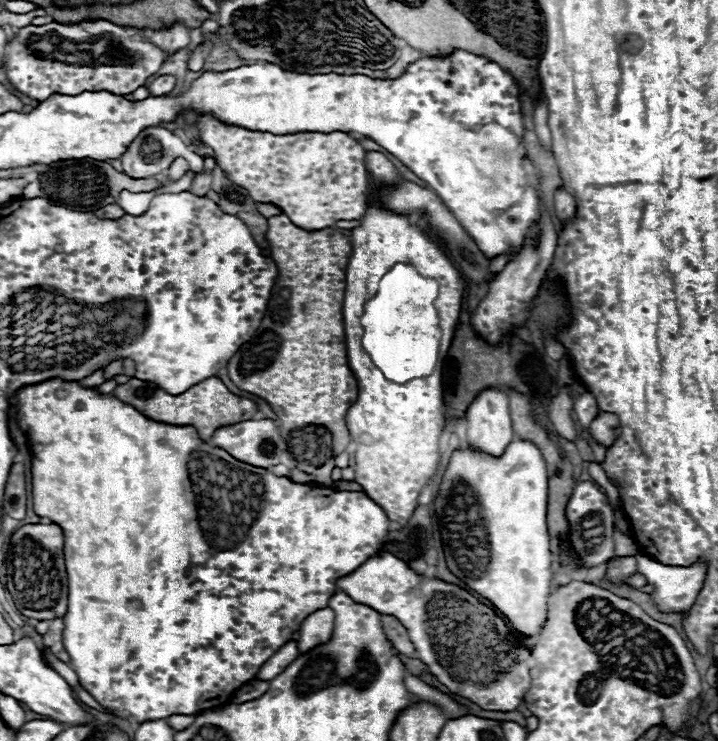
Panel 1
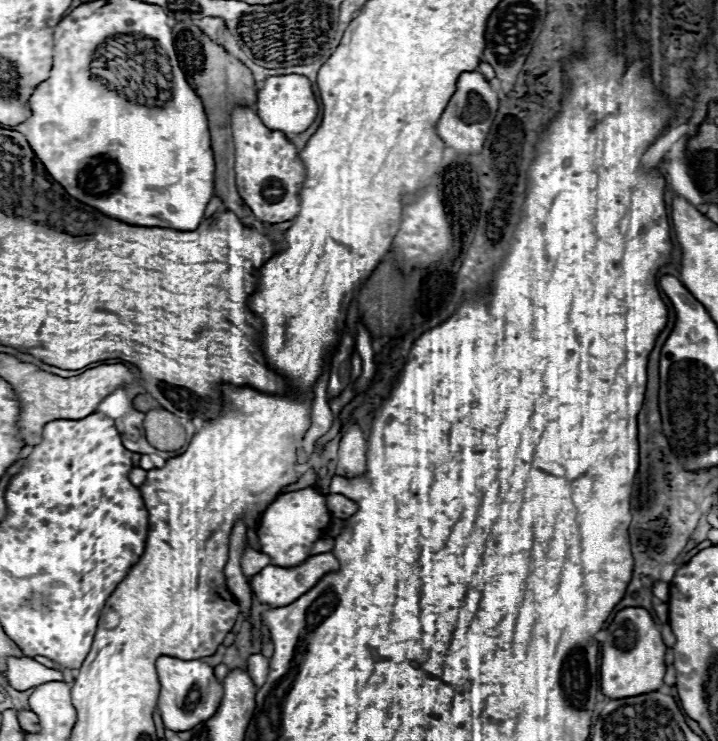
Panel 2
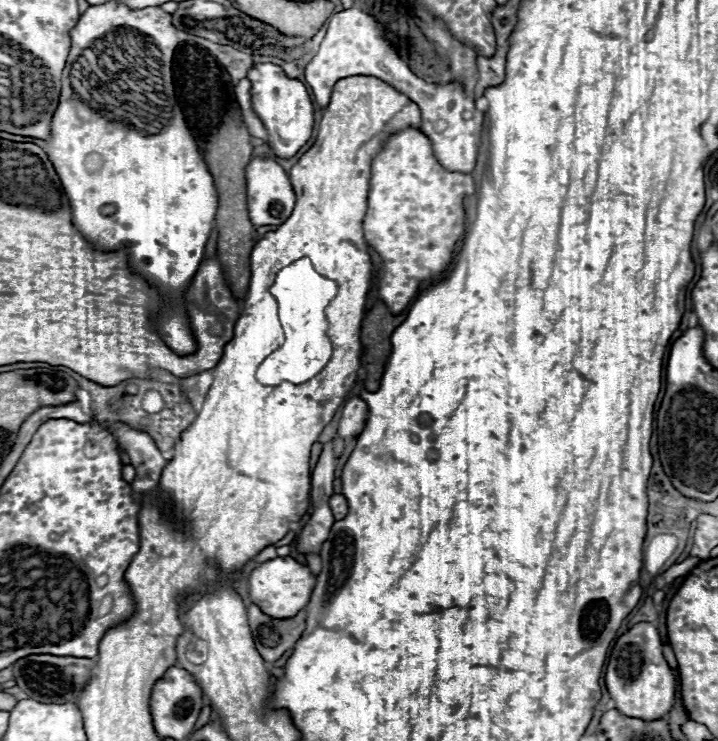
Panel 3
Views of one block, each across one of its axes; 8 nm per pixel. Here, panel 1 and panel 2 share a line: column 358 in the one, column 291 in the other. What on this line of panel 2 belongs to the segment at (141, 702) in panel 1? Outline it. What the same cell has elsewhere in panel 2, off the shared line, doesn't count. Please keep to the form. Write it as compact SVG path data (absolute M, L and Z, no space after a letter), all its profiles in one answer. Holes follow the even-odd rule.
M306 488L298 492L286 492L278 496L262 514L258 540L262 544L262 552L272 558L276 566L298 566L304 558L310 556L312 544L326 532L332 516L326 508L326 496L316 488Z

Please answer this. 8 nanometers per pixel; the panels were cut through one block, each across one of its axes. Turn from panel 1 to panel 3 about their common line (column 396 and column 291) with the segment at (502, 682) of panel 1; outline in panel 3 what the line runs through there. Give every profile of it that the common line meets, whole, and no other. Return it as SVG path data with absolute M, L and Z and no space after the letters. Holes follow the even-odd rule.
M288 556L288 558L274 558L260 564L250 574L248 582L250 582L250 600L258 604L264 614L268 614L270 618L288 620L288 618L294 618L310 602L310 594L314 590L316 578L310 574L308 566Z

